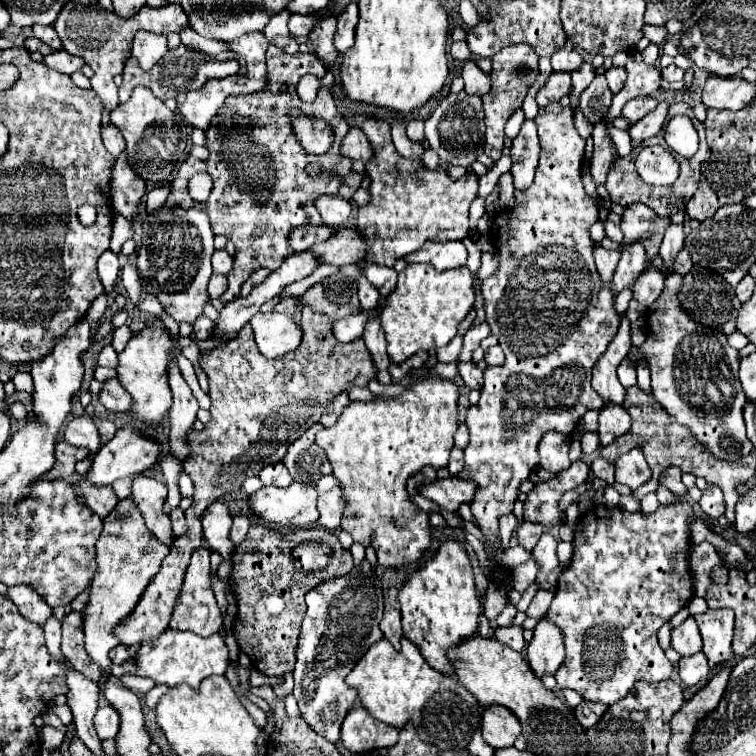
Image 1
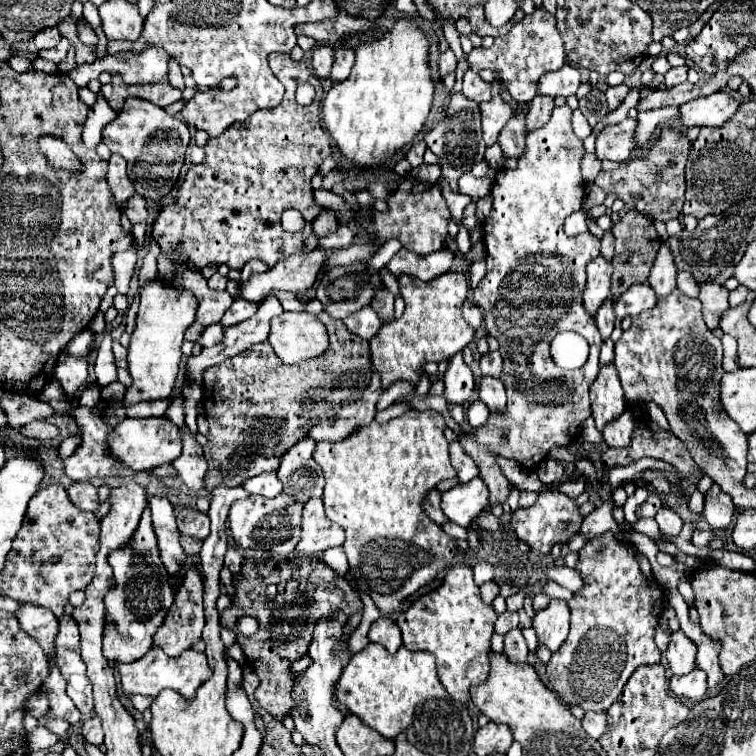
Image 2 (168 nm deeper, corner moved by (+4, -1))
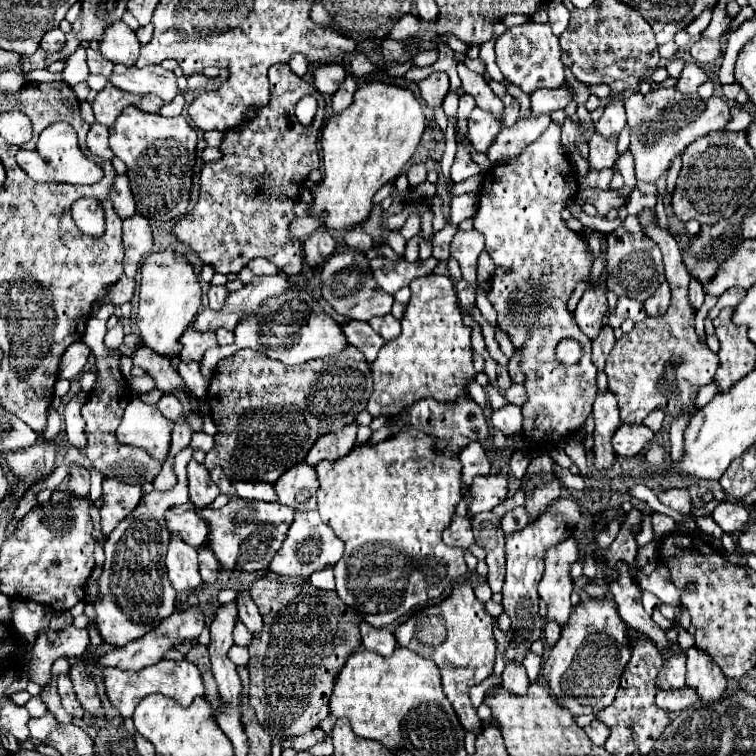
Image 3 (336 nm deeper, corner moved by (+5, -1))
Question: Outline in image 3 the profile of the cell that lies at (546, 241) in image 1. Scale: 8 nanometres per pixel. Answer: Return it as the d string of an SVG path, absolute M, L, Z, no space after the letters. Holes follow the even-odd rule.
M551 123L545 133L537 141L525 147L519 157L515 157L507 165L495 165L485 173L483 187L479 193L479 207L473 217L473 229L483 233L485 249L497 265L497 271L491 281L489 301L493 303L499 319L499 327L509 333L515 347L521 347L521 369L527 375L525 389L529 401L521 407L523 409L523 433L529 435L535 443L543 441L557 441L577 429L583 427L587 415L591 413L593 401L597 397L597 367L591 363L591 339L585 339L581 329L575 325L573 315L567 311L567 299L575 291L575 285L589 277L593 255L589 251L587 239L575 231L569 231L561 219L561 211L565 209L565 201L577 193L577 179L573 167L563 153L561 145L561 129ZM575 339L579 341L583 355L581 361L575 365L563 365L555 357L555 349L559 341Z

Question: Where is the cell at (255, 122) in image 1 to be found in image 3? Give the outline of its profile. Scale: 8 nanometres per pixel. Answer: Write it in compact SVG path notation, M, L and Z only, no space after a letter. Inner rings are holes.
M277 63L269 69L269 81L271 81L271 101L259 109L253 121L247 121L241 127L229 129L225 133L225 139L221 143L223 159L217 163L205 163L201 171L199 201L195 209L187 213L173 227L173 233L179 237L185 249L193 251L203 263L213 265L215 271L223 275L239 273L255 257L263 257L271 261L273 265L279 267L279 271L285 271L285 275L289 277L299 275L303 271L301 243L289 237L289 223L293 219L293 207L299 199L299 189L305 177L309 175L311 169L319 169L321 165L317 141L325 123L325 99L315 87L311 87L307 81L297 77L289 69L289 65L283 65L283 63ZM305 95L313 95L319 101L319 111L311 127L303 127L293 115L295 103Z

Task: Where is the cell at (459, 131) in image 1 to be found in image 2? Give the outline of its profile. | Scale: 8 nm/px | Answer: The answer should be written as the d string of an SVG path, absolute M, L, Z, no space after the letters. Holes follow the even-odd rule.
M454 93L448 103L446 117L432 129L424 133L424 141L432 153L436 153L438 163L442 167L442 177L446 177L456 189L456 181L460 175L468 173L474 163L484 161L484 139L482 139L482 125L480 125L480 107L478 103L466 99L462 93Z

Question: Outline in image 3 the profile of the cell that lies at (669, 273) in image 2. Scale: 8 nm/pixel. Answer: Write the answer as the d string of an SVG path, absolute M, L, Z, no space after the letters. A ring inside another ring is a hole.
M661 283L661 287L645 301L645 313L649 317L659 317L659 315L665 315L667 307L669 307L669 301L671 301L671 289L669 289L669 283Z

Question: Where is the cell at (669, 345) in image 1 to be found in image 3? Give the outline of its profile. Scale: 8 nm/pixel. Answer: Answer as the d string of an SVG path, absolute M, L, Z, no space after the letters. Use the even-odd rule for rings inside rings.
M641 227L645 235L649 235L663 253L665 277L673 291L671 305L663 317L647 317L635 323L631 333L625 333L609 353L605 373L609 377L609 391L619 401L621 421L629 425L639 425L653 409L663 409L671 417L679 417L681 413L695 413L695 397L699 387L713 381L717 371L717 353L709 351L707 345L699 343L695 333L695 313L687 299L689 289L689 273L681 259L681 249L669 231L659 227Z

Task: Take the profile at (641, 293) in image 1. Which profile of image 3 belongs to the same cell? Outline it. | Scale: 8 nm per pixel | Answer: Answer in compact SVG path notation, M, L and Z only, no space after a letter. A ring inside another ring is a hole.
M617 299L617 307L615 311L609 315L609 327L618 328L625 319L631 321L643 321L645 319L645 309L641 303L637 303L635 299Z

